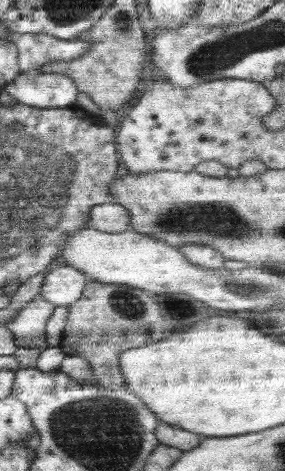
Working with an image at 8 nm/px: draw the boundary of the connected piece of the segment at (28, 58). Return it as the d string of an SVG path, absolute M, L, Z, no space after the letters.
M21 34L16 43L20 51L19 67L24 72L40 71L55 61L73 61L83 57L93 42L88 39L66 41L46 34Z

